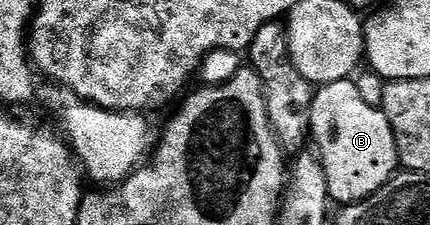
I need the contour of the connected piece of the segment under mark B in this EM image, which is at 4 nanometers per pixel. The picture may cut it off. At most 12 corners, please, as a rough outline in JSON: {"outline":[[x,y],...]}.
{"outline":[[351,79],[316,90],[309,139],[339,205],[400,166],[385,113]]}

